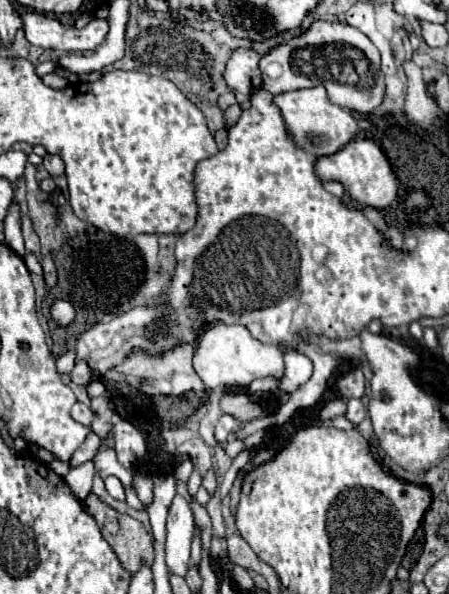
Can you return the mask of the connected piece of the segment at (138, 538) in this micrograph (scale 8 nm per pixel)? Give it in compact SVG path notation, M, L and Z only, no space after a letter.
M95 493L87 495L85 505L97 519L105 541L115 549L117 557L129 573L137 573L143 565L153 563L153 537L137 519L111 509Z

